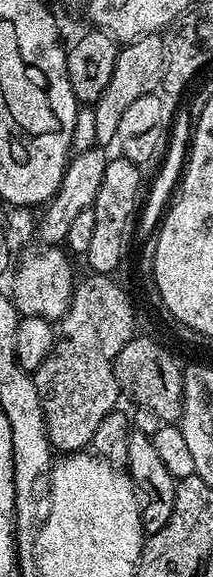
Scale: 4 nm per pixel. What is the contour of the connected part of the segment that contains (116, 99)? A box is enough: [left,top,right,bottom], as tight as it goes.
[92,34,165,145]

